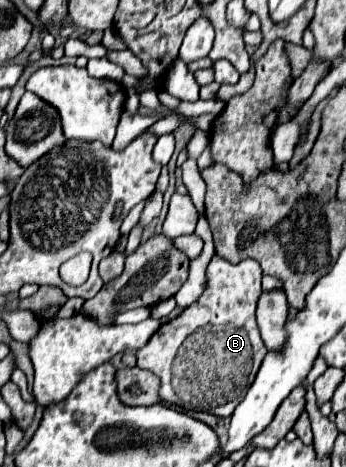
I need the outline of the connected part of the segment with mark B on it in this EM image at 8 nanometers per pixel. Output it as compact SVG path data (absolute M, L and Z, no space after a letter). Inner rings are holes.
M213 256L207 268L207 290L203 292L203 298L185 308L177 318L161 324L157 334L153 334L153 338L137 350L137 366L143 366L159 376L159 394L163 402L177 406L179 396L183 404L181 408L185 410L201 410L217 416L233 414L237 402L245 398L245 390L235 390L233 382L243 382L245 378L241 374L249 374L249 378L253 378L267 354L255 322L255 306L261 294L261 274L263 272L253 258L231 264ZM213 366L221 366L221 374L213 374ZM225 370L231 370L229 382ZM201 390L203 396L207 392L205 402L197 398L201 396ZM213 406L217 406L217 410L213 410Z

